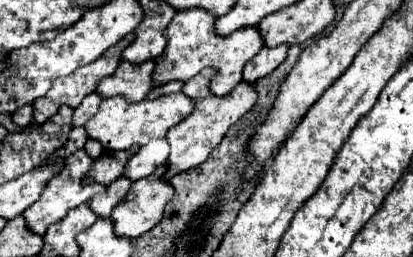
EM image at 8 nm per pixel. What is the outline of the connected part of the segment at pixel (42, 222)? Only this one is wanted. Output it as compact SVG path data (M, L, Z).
M78 150L76 154L72 154L68 158L68 164L66 164L66 170L62 174L58 174L56 178L52 178L44 190L44 194L40 196L38 202L34 202L26 212L24 212L24 218L26 218L26 224L30 230L34 230L36 234L44 234L48 230L50 224L56 224L60 222L66 212L70 208L76 208L84 202L88 202L88 198L92 198L92 194L98 194L100 190L104 190L102 184L96 184L96 182L88 182L88 184L82 184L84 176L90 172L92 168L92 158L84 152L84 150Z

